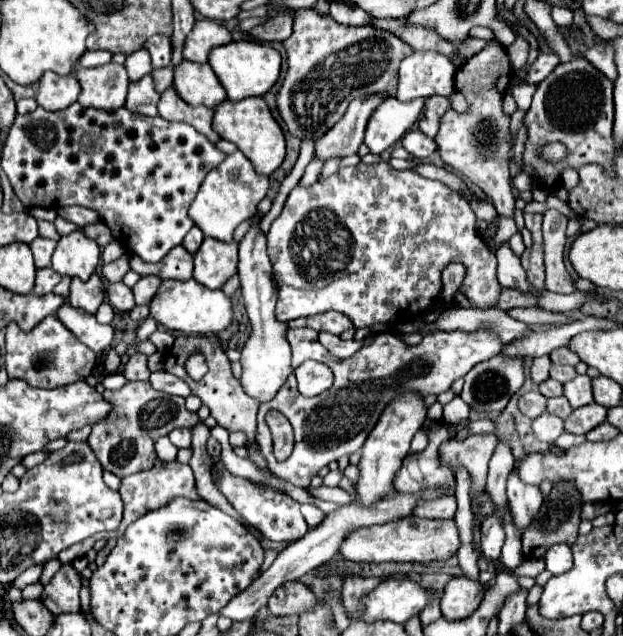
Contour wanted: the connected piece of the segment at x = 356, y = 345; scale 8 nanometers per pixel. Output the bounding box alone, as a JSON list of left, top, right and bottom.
[320,332,376,358]

